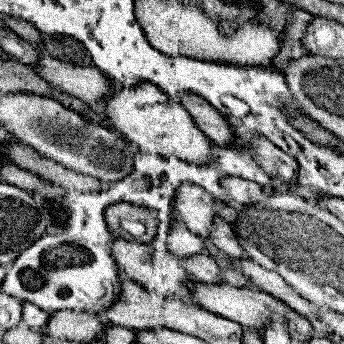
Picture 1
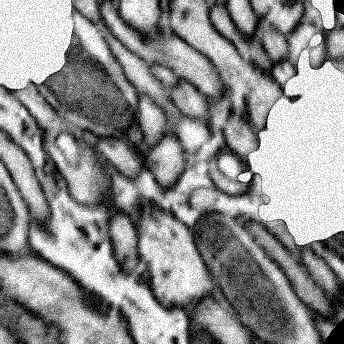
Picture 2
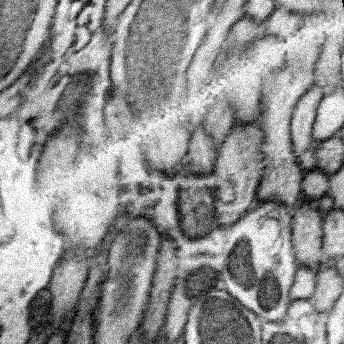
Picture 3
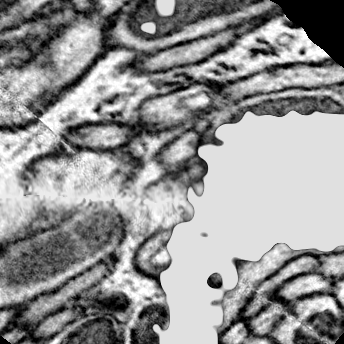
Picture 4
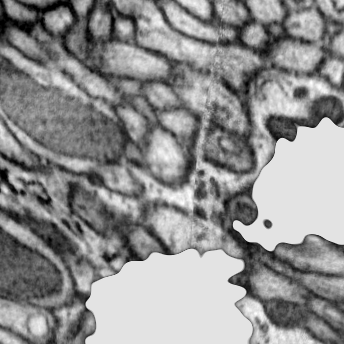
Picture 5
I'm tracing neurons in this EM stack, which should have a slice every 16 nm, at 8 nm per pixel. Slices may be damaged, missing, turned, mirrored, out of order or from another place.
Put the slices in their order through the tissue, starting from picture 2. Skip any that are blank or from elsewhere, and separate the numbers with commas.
2, 4, 1, 5, 3

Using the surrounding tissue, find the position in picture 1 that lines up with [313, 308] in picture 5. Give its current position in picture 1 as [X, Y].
[34, 52]

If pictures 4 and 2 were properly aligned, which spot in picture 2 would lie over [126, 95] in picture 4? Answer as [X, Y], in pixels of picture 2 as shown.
[74, 220]

